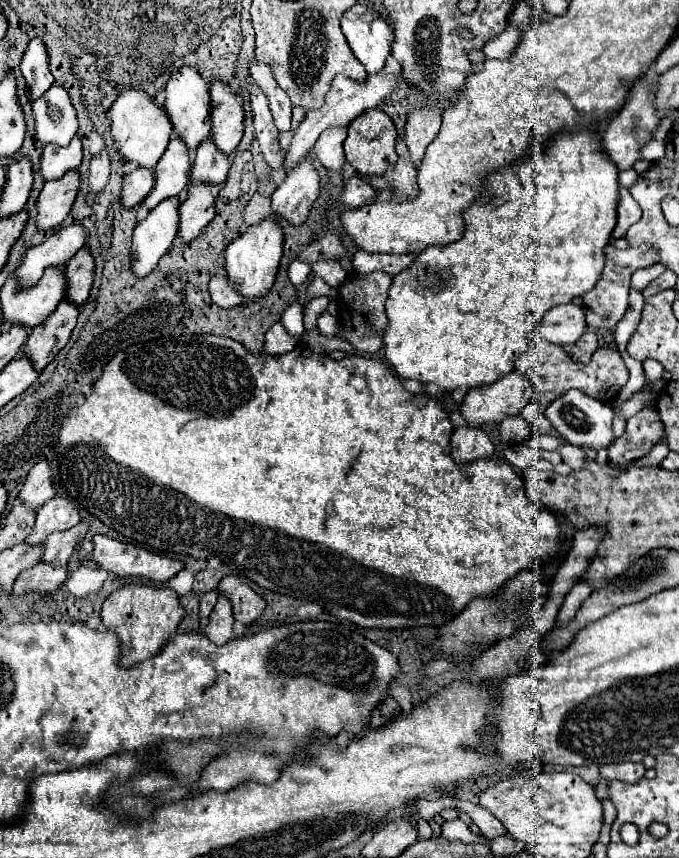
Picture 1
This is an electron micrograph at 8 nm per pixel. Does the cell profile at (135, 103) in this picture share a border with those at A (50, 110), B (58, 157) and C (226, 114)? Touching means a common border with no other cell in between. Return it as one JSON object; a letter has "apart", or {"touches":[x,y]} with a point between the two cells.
{"A":"apart","B":"apart","C":"apart"}

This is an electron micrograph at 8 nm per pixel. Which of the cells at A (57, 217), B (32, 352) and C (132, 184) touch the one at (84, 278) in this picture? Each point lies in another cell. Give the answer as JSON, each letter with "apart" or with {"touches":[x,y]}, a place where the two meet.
{"A":"apart","B":{"touches":[72,301]},"C":"apart"}

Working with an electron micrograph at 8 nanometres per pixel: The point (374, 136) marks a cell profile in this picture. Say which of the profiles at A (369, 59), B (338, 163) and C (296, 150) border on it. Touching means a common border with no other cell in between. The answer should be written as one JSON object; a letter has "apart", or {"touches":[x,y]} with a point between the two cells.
{"A":"apart","B":{"touches":[343,148]},"C":{"touches":[361,113]}}

